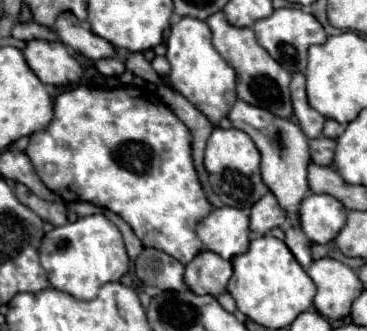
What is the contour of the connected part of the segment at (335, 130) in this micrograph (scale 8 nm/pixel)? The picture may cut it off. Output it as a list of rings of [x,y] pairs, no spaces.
[[[327,120],[325,122],[325,128],[323,128],[323,136],[327,136],[327,138],[337,138],[337,136],[341,136],[341,132],[345,132],[345,124],[339,124],[339,122],[335,122],[335,120]]]

